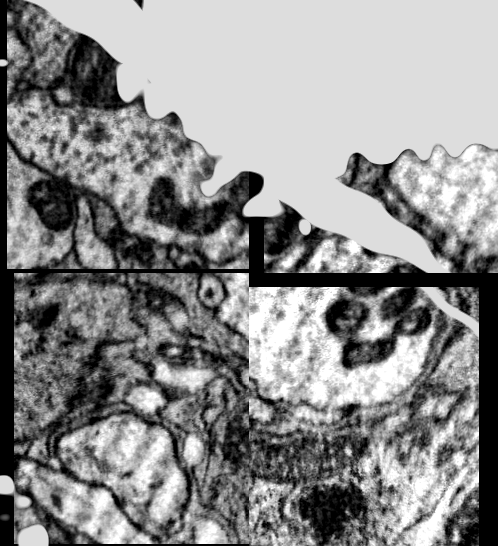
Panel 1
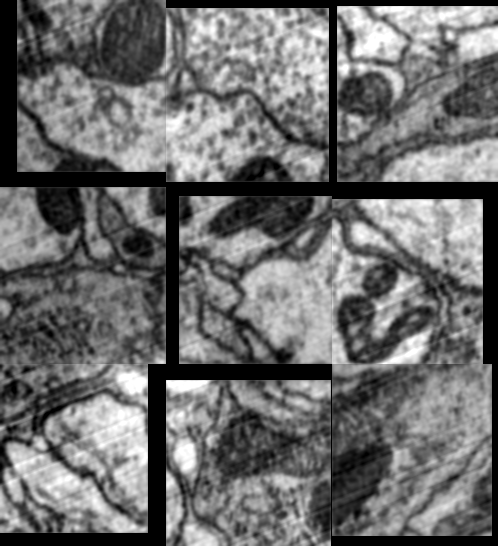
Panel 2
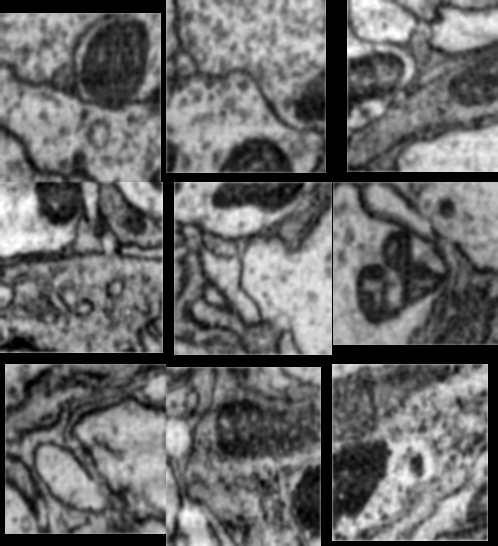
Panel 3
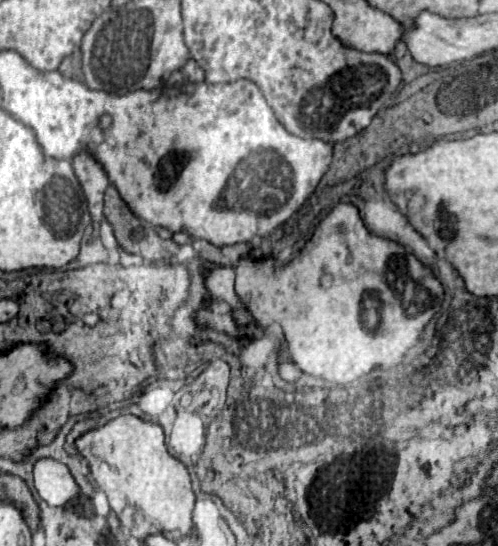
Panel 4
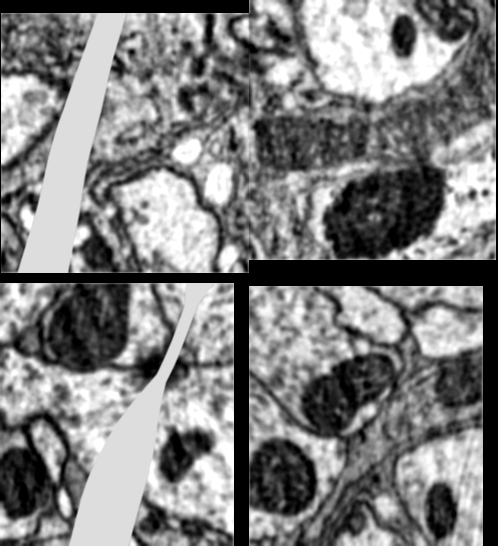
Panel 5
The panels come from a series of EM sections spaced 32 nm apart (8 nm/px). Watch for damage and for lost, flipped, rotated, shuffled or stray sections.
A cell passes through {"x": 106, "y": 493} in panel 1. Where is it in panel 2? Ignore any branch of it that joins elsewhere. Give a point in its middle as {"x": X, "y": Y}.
{"x": 51, "y": 483}

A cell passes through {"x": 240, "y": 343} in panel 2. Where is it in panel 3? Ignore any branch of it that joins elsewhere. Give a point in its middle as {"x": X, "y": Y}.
{"x": 214, "y": 296}

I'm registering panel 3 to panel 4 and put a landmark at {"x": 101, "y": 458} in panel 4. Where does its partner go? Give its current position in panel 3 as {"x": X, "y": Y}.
{"x": 105, "y": 445}

